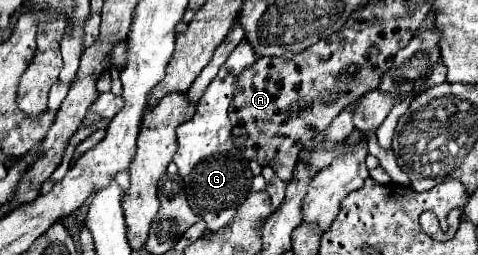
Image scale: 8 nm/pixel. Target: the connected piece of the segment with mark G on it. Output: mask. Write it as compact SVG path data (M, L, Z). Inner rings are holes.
M243 39L235 47L235 51L227 57L223 67L219 69L217 77L209 83L203 97L197 103L195 115L177 127L177 141L179 149L173 157L173 163L179 169L179 175L185 181L185 193L189 199L191 209L203 217L207 229L217 231L227 227L235 221L235 211L239 203L251 191L253 173L249 169L249 161L239 155L233 137L231 137L231 123L227 117L227 109L231 105L231 97L235 95L239 75L257 61L257 53L253 51L251 43Z

